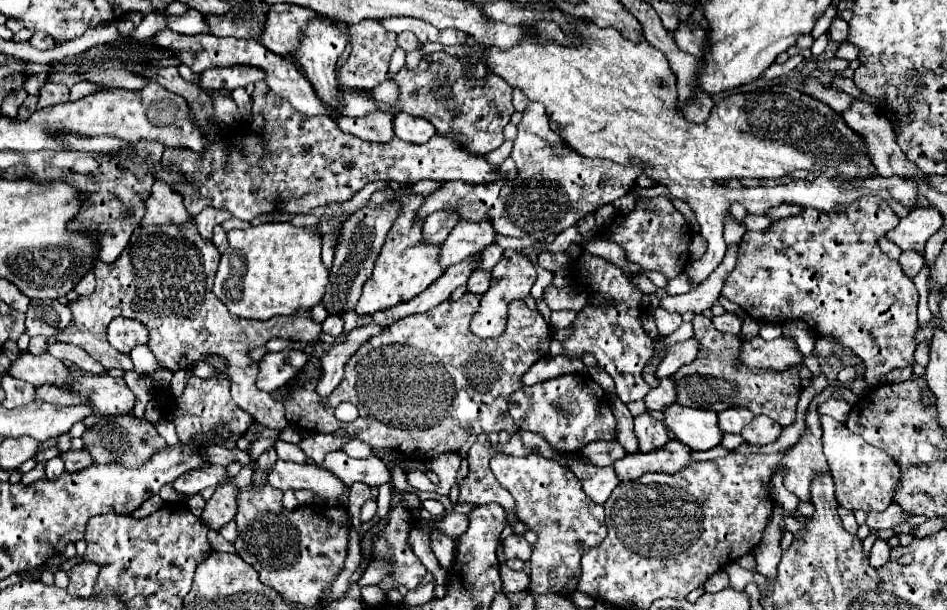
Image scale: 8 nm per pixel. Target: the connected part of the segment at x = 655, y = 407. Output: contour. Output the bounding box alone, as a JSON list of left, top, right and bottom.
[644,377,678,411]

